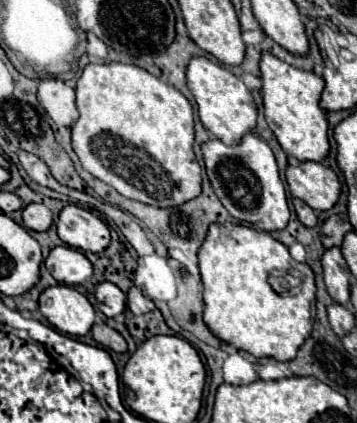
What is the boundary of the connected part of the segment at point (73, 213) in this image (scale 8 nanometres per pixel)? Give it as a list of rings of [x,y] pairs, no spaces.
[[[68,205],[58,217],[58,237],[74,249],[102,253],[110,245],[110,231],[106,223],[92,211],[78,205]]]

